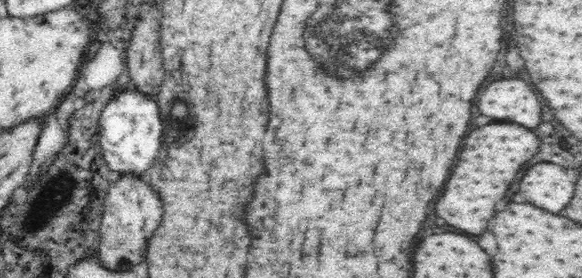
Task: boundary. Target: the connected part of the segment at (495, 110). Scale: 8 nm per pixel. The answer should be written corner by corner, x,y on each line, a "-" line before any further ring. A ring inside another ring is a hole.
498,80
488,84
478,96
480,114
502,122
518,122
526,128
540,124
540,100
522,80

